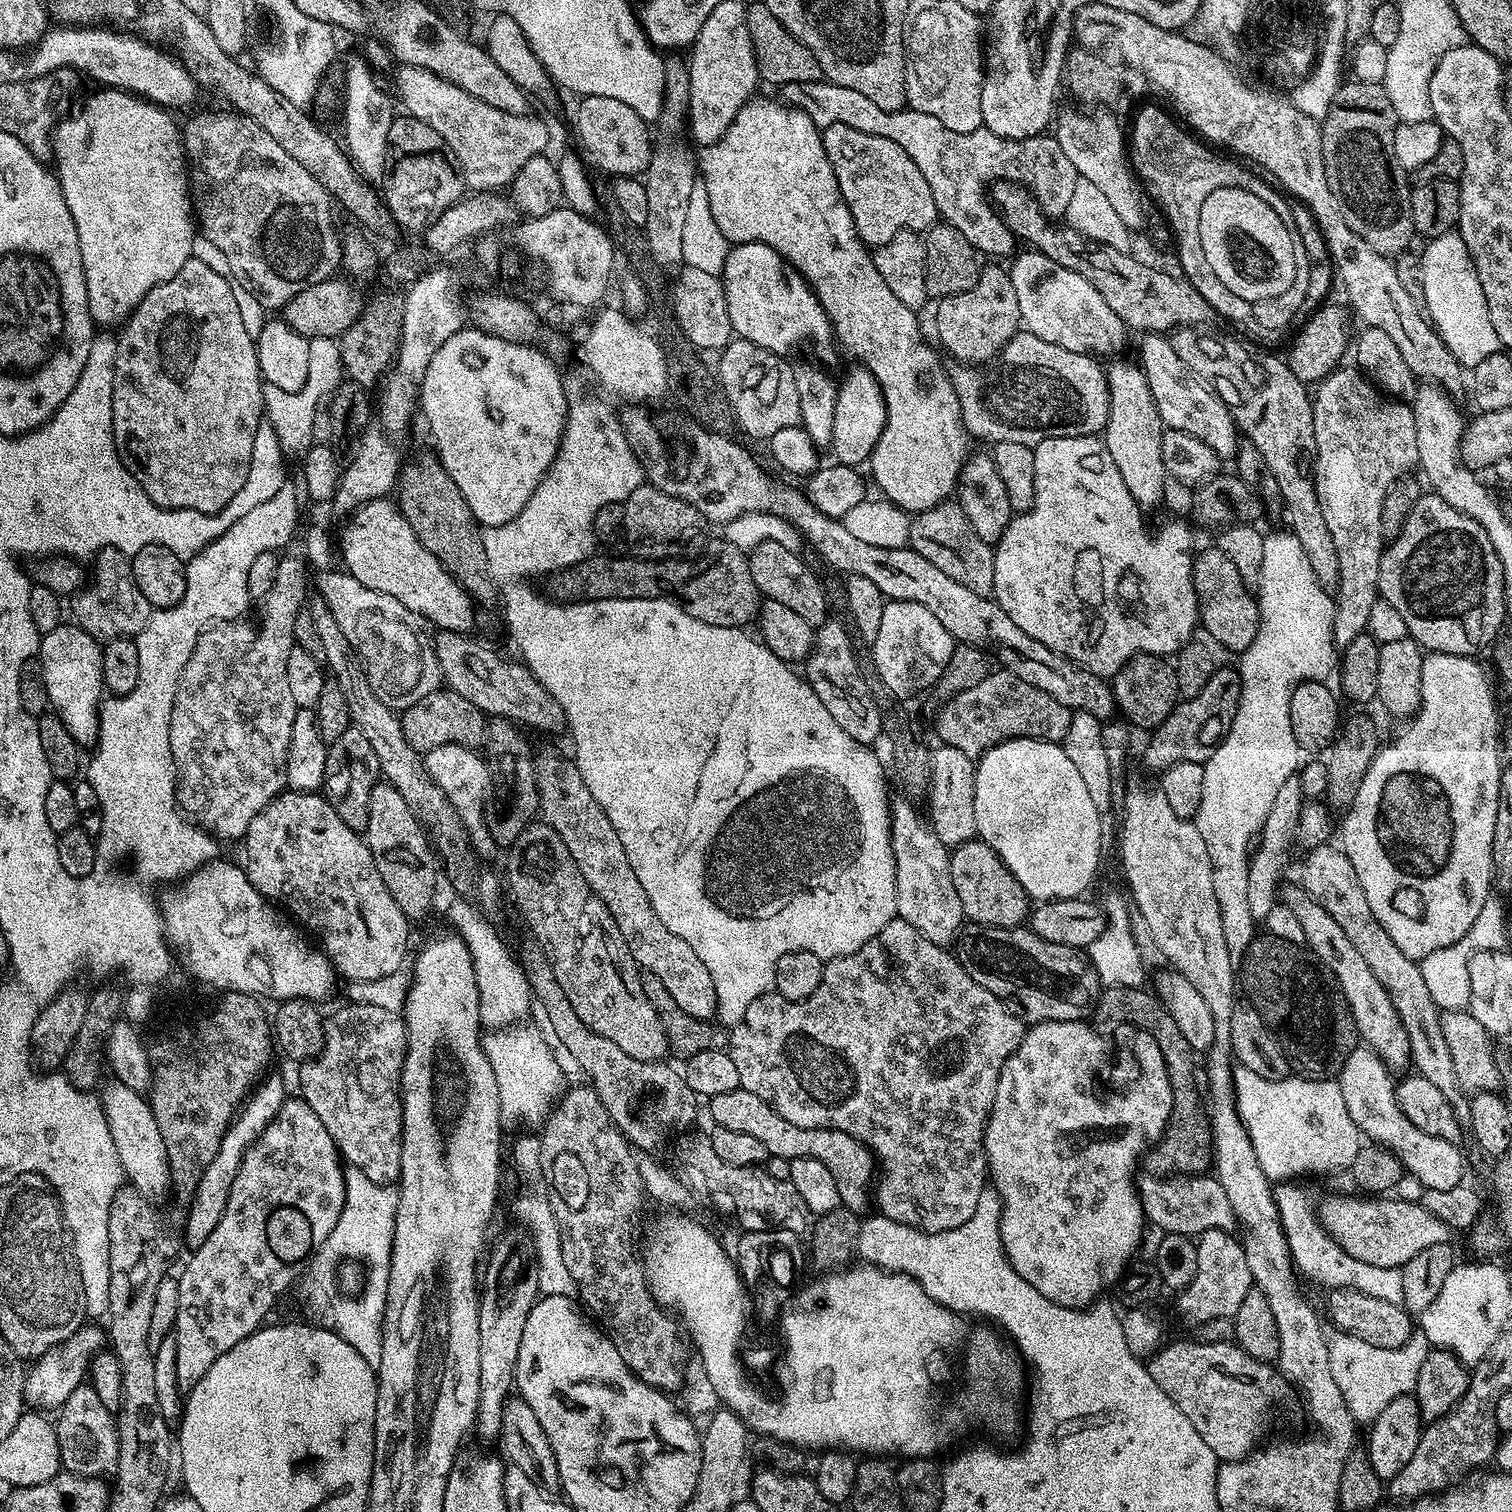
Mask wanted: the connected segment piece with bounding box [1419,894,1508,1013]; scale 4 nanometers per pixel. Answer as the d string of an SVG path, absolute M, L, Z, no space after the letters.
M1496 894L1489 895L1488 901L1482 906L1478 918L1474 918L1474 926L1454 946L1436 950L1434 954L1419 961L1422 978L1430 990L1430 998L1434 998L1436 1007L1441 1013L1463 1012L1470 1002L1470 958L1478 951L1498 951L1505 947L1508 940L1508 920L1504 917L1504 906L1501 897Z

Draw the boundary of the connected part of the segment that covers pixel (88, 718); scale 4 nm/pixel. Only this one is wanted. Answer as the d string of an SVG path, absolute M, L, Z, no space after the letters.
M61 622L54 630L41 635L38 659L42 666L42 678L46 678L51 711L60 717L77 744L95 745L98 741L100 705L106 692L102 678L101 641L86 634L86 630L74 622Z

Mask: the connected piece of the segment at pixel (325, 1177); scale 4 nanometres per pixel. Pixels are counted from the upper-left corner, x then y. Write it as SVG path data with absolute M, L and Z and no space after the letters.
M285 1099L278 1114L274 1114L274 1118L266 1126L266 1130L262 1130L260 1137L246 1149L242 1158L242 1166L234 1178L234 1186L230 1186L230 1202L226 1202L226 1210L222 1210L222 1222L218 1222L218 1226L214 1226L210 1238L206 1238L206 1242L202 1242L202 1246L191 1253L192 1257L185 1262L184 1269L178 1273L178 1318L176 1319L174 1335L178 1342L176 1377L181 1393L191 1392L193 1386L202 1378L202 1374L206 1374L206 1370L210 1370L210 1366L214 1366L214 1362L218 1362L218 1358L222 1358L222 1354L226 1354L226 1350L234 1350L234 1346L238 1346L238 1342L242 1342L247 1336L254 1334L257 1328L267 1321L264 1319L275 1306L276 1299L295 1280L297 1283L301 1279L302 1273L307 1269L319 1248L324 1245L326 1238L330 1238L330 1230L334 1230L340 1217L340 1211L346 1198L345 1169L340 1168L340 1164L342 1165L341 1154L336 1149L334 1138L330 1138L326 1126L322 1126L322 1122L319 1121L318 1114L314 1114L314 1110L310 1110L310 1106L304 1099L295 1099Z

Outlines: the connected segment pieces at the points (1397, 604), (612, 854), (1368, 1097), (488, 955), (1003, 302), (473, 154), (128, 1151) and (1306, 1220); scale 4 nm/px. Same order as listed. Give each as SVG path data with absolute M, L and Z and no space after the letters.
M1435 494L1421 495L1412 507L1402 530L1391 537L1378 566L1379 599L1390 602L1406 622L1408 635L1428 652L1475 657L1506 623L1504 614L1504 575L1502 562L1490 546L1490 538L1478 522L1466 518L1454 506Z
M537 751L535 769L539 815L543 823L549 824L558 838L566 842L566 850L570 850L570 858L574 858L578 870L582 870L586 886L590 886L606 910L610 910L637 965L662 981L670 998L674 998L686 1014L711 1021L717 1010L714 978L710 978L710 970L706 970L702 958L698 958L698 954L694 954L678 934L670 934L658 914L654 914L654 906L650 906L650 898L646 898L646 890L642 890L642 882L638 882L630 866L630 858L626 858L626 850L622 850L618 830L614 830L598 802L594 802L594 794L590 794L586 782L582 782L582 774L578 774L575 759L568 757L567 760L556 752Z
M1357 1046L1346 1058L1338 1083L1342 1099L1346 1102L1346 1111L1350 1118L1354 1118L1354 1126L1358 1126L1361 1137L1393 1152L1405 1173L1418 1178L1423 1189L1450 1190L1450 1186L1458 1186L1465 1179L1461 1145L1451 1144L1445 1139L1434 1138L1433 1135L1418 1130L1399 1108L1396 1084L1388 1075L1388 1065L1380 1060L1371 1047Z
M463 902L456 904L448 912L448 920L453 924L455 935L462 937L470 950L470 958L474 962L474 974L478 982L478 1002L480 1003L480 1022L485 1029L504 1028L517 1023L530 1011L533 995L529 990L529 982L517 959L510 956L498 933L492 929L487 915L475 904Z
M988 262L981 267L978 282L970 290L941 297L937 301L938 306L934 314L936 334L945 350L958 359L956 361L968 366L978 366L994 360L997 353L1016 336L1022 326L1011 273L1005 267L1002 269L994 264L997 263Z
M400 64L397 67L396 72L396 92L395 95L398 97L400 95L400 100L404 103L403 111L407 115L412 116L416 120L421 120L426 122L426 126L430 126L434 130L438 130L438 134L441 135L442 139L446 142L446 146L450 146L450 150L458 158L461 168L464 169L464 183L469 189L472 190L500 190L504 187L511 185L511 182L514 177L518 174L518 170L522 170L522 166L526 166L526 162L530 162L530 158L541 155L545 151L544 147L547 146L548 140L550 141L550 128L549 125L546 126L540 120L535 120L532 114L527 116L515 116L514 114L506 114L506 110L498 110L493 108L490 105L487 105L486 102L480 101L476 97L472 97L464 89L460 89L458 86L450 83L449 81L443 80L443 78L436 76L431 73L430 70L418 68L416 66L410 66L409 64Z
M106 1084L103 1085L104 1092L99 1093L100 1104L104 1107L110 1138L114 1138L114 1150L118 1150L127 1183L141 1196L160 1196L170 1188L172 1175L168 1169L166 1142L162 1142L162 1130L158 1130L158 1118L154 1118L151 1103L143 1093L135 1092L124 1084Z
M1284 1182L1275 1189L1276 1205L1282 1222L1282 1230L1286 1234L1286 1242L1292 1256L1295 1269L1318 1284L1325 1284L1325 1289L1349 1287L1350 1270L1357 1269L1357 1263L1350 1254L1341 1250L1328 1231L1320 1224L1317 1205L1297 1185Z

